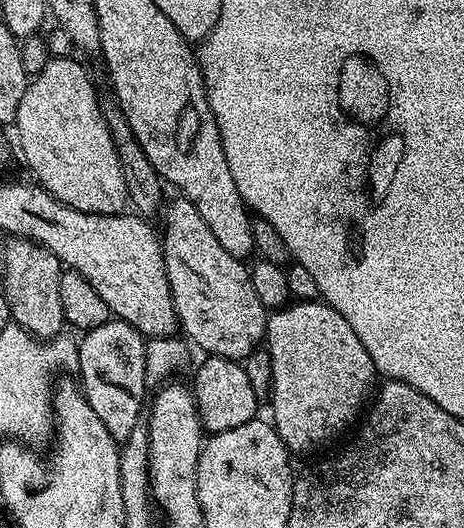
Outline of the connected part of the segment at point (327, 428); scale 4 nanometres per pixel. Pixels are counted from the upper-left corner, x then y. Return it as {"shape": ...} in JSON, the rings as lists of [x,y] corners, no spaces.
{"shape":[[[295,300],[282,310],[274,311],[267,319],[265,347],[272,357],[269,418],[288,450],[296,455],[315,450],[322,442],[337,437],[358,416],[363,401],[372,397],[377,371],[373,360],[369,360],[369,352],[365,352],[365,344],[361,344],[357,332],[349,328],[349,320],[322,300]]]}

